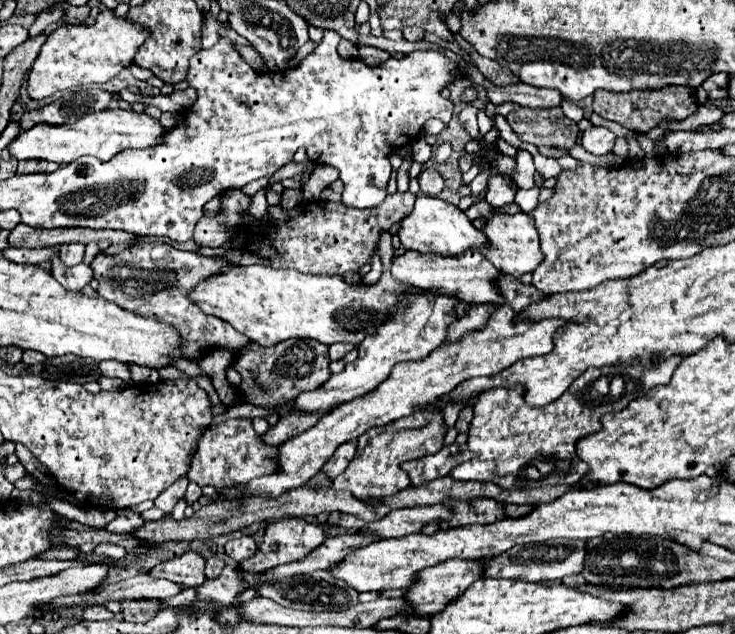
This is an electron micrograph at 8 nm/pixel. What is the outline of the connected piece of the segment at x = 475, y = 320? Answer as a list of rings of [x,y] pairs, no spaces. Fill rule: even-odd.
[[[471,305],[471,309],[465,313],[463,319],[457,319],[451,327],[449,327],[449,335],[447,341],[457,341],[461,339],[465,333],[483,329],[487,325],[489,315],[495,311],[495,305]]]

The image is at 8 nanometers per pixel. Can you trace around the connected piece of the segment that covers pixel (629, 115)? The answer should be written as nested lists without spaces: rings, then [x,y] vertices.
[[[663,87],[659,91],[633,91],[633,93],[607,93],[597,91],[593,95],[593,111],[603,119],[615,121],[635,133],[647,133],[661,121],[681,121],[697,111],[697,95],[693,87]]]

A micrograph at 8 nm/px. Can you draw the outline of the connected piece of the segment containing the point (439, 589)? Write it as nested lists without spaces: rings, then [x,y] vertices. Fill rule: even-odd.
[[[461,559],[445,561],[441,565],[435,565],[433,569],[423,569],[419,573],[419,581],[413,587],[409,587],[409,593],[403,599],[417,615],[427,617],[439,613],[445,605],[449,605],[449,601],[453,601],[453,597],[461,595],[469,585],[473,585],[473,581],[479,581],[483,577],[483,571],[485,561],[461,561]]]

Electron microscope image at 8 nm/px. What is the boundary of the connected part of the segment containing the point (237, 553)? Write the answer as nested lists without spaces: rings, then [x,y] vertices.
[[[245,535],[245,537],[237,537],[237,539],[231,539],[225,543],[225,553],[235,559],[235,561],[243,561],[247,557],[253,557],[253,553],[257,551],[257,545],[255,541]]]

